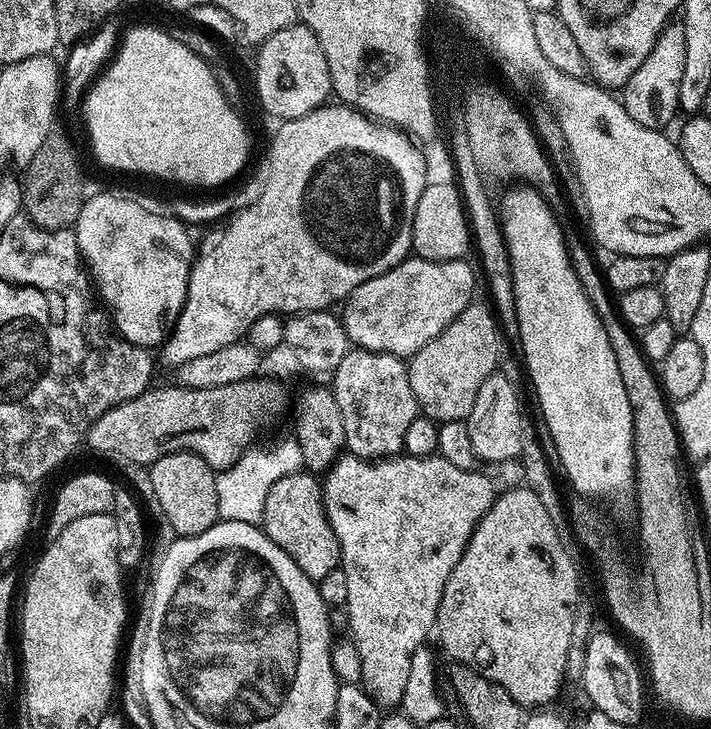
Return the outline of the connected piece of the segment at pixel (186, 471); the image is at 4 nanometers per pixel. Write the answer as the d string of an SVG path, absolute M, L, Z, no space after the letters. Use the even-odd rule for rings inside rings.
M175 452L158 458L147 469L152 483L152 496L164 520L176 531L177 537L197 536L210 530L220 520L218 514L217 473L198 454Z

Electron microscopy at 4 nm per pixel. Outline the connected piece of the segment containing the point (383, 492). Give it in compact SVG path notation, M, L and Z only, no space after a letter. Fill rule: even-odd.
M341 454L332 467L322 476L322 495L324 498L324 513L338 538L340 547L340 567L346 574L346 611L348 611L348 628L352 631L352 644L356 647L356 656L360 659L359 683L365 692L376 701L377 705L395 709L399 705L402 693L406 690L406 678L410 678L410 666L417 659L416 651L424 644L424 639L433 635L436 627L438 606L442 602L442 590L454 570L458 566L458 558L466 550L478 522L490 510L498 495L498 488L492 485L488 476L483 476L480 470L459 468L454 462L446 462L441 456L409 456L401 454L389 456L382 460L360 460L351 454Z

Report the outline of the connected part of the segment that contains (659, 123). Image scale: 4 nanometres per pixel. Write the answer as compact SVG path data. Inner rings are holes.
M669 22L658 34L650 54L630 74L630 78L624 83L622 99L630 118L634 122L642 122L642 126L657 130L667 129L671 122L680 112L678 102L678 86L682 86L682 70L686 67L686 34L683 23Z

